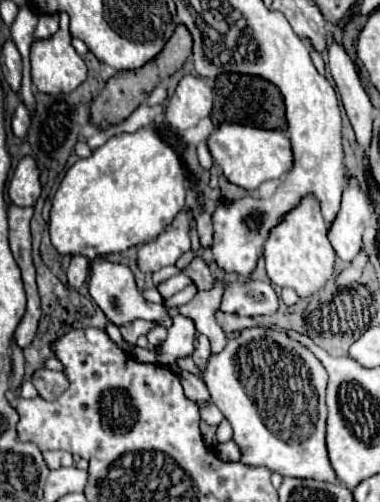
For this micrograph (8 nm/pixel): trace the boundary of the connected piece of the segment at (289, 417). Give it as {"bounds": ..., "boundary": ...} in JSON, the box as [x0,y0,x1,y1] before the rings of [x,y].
{"bounds":[201,325,337,483],"boundary":[[[267,325],[241,329],[239,337],[229,339],[221,353],[209,355],[205,369],[201,369],[201,379],[209,389],[211,401],[231,423],[233,441],[241,451],[243,465],[265,467],[271,473],[279,473],[283,477],[315,479],[329,483],[337,481],[333,469],[329,467],[329,457],[325,451],[327,371],[305,345],[291,339],[287,333]]]}

